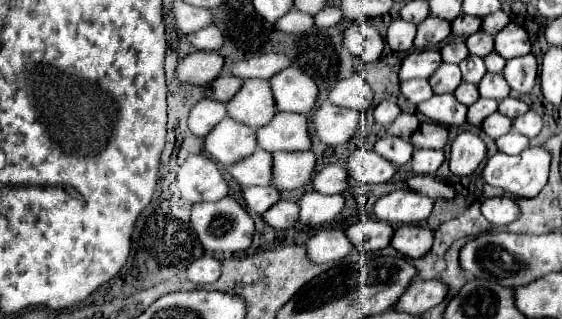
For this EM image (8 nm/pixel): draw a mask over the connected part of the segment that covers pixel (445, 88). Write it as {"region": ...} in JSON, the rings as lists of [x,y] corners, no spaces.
{"region":[[[442,63],[430,77],[430,85],[436,93],[454,93],[460,83],[462,83],[462,73],[458,65]]]}

